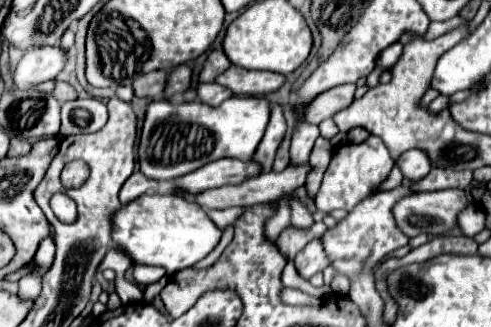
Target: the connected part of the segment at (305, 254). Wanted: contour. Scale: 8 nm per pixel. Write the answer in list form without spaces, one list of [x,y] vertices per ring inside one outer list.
[[[313,239],[309,241],[295,257],[295,265],[297,271],[303,279],[309,279],[311,275],[323,271],[329,265],[329,257],[323,249],[323,241],[321,239]]]

